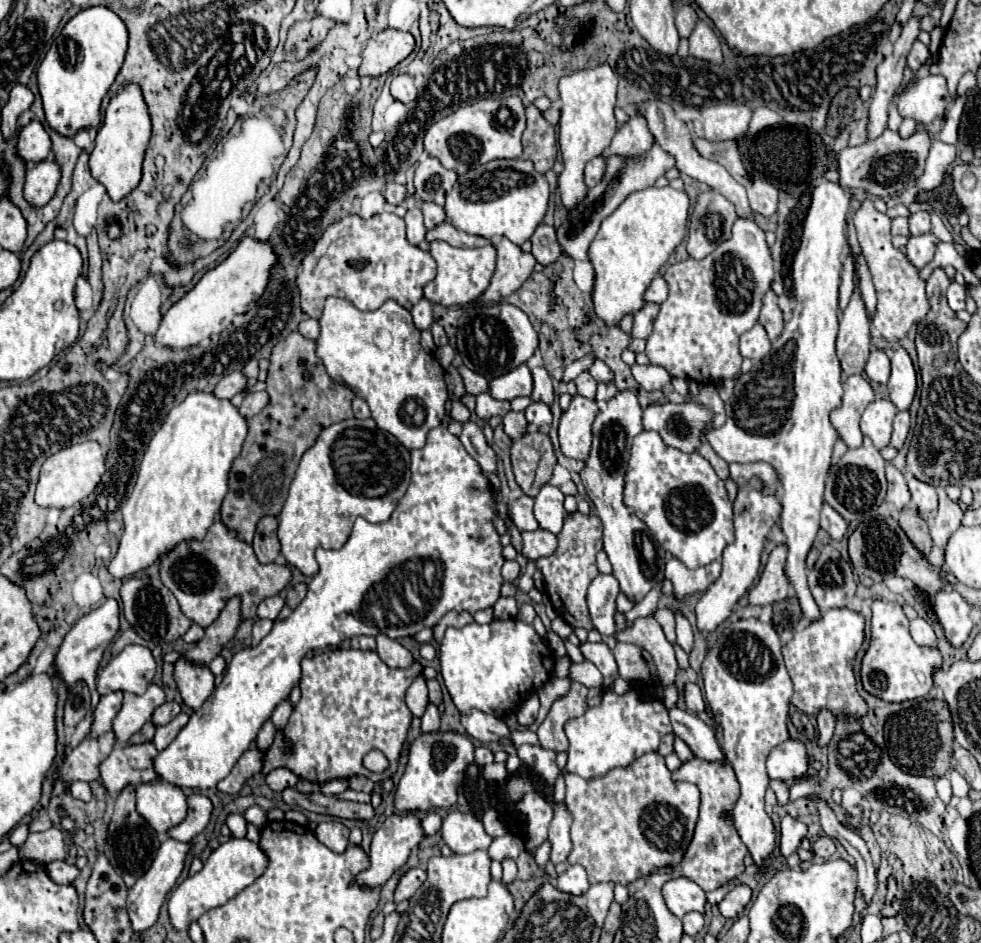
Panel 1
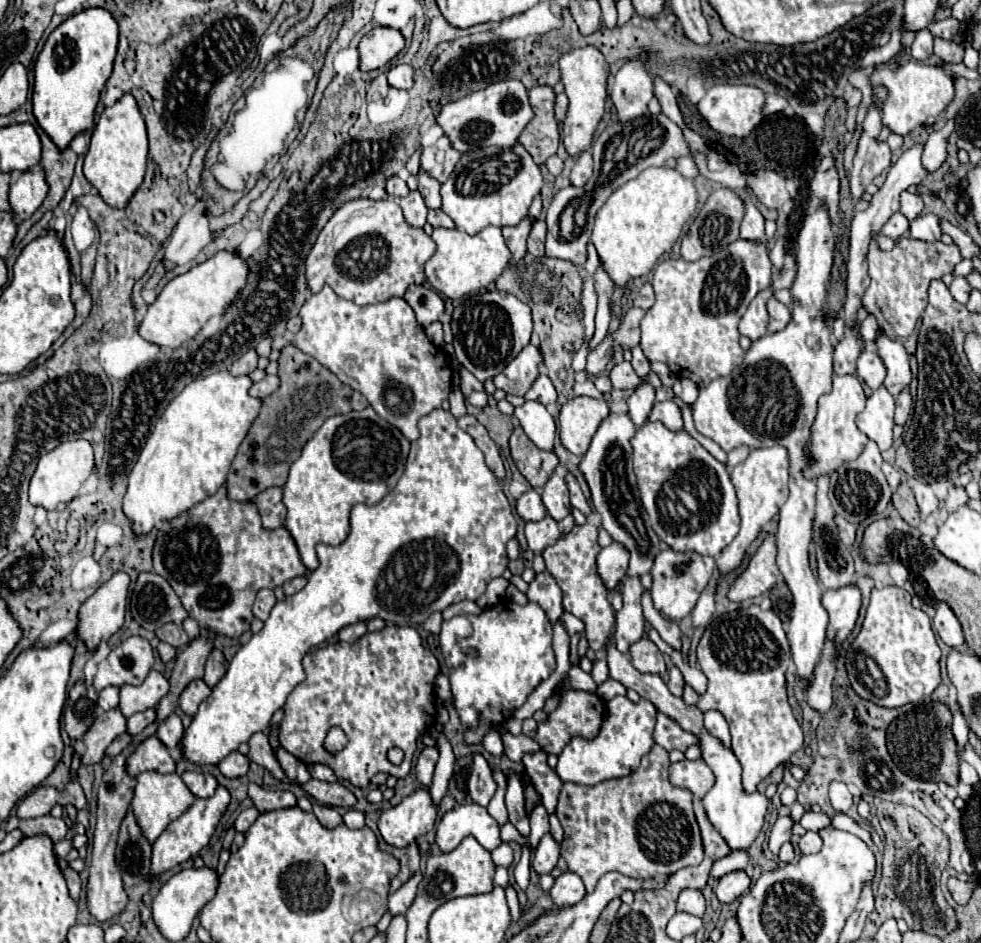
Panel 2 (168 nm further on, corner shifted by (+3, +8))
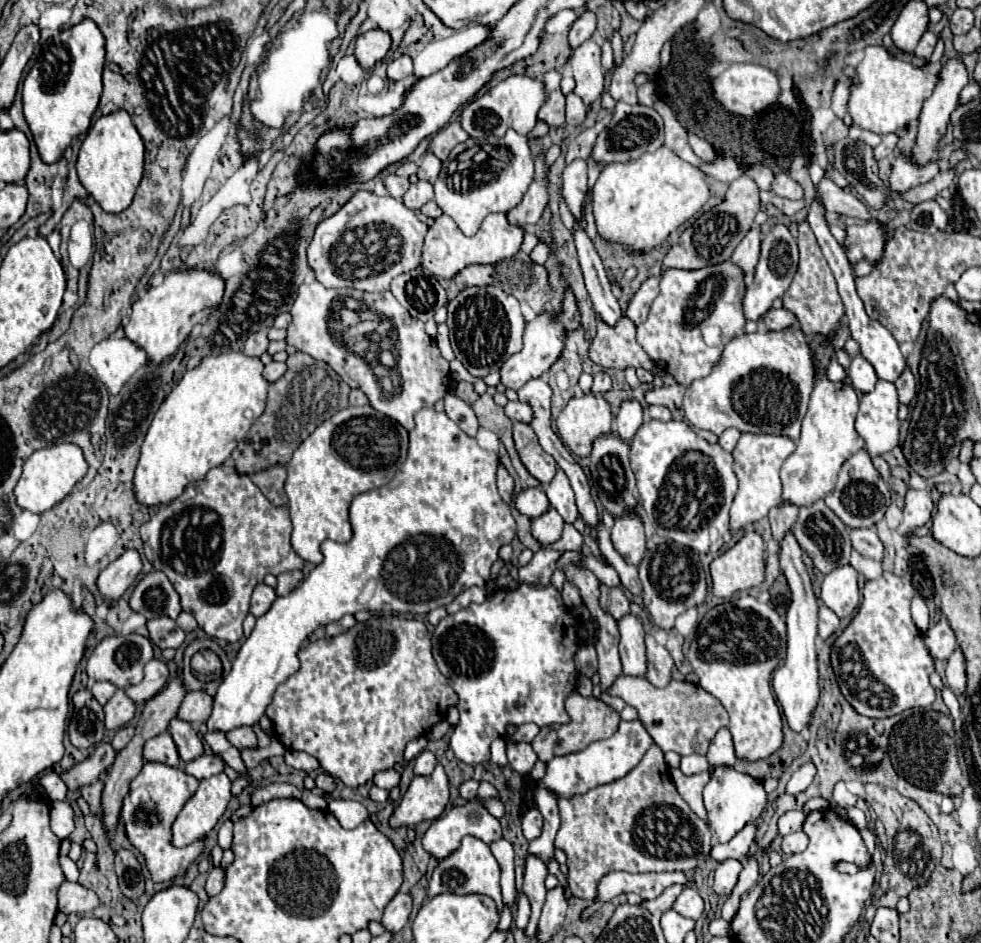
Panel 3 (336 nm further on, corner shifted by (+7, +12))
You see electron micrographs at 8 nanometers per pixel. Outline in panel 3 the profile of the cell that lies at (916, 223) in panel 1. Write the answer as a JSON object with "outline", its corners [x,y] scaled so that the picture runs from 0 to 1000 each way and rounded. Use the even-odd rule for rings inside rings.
{"outline":[[[914,168],[906,187],[908,201],[914,206],[923,206],[925,201],[945,191],[943,182],[957,182],[957,174],[951,170],[945,176],[933,176],[927,168]]]}

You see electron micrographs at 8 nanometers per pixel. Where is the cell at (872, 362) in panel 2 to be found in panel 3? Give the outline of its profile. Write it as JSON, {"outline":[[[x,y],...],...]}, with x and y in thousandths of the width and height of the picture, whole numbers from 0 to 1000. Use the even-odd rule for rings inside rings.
{"outline":[[[874,375],[867,382],[867,388],[865,388],[865,403],[867,403],[867,407],[870,407],[872,414],[888,416],[892,411],[892,405],[896,401],[894,401],[892,390],[878,375]]]}

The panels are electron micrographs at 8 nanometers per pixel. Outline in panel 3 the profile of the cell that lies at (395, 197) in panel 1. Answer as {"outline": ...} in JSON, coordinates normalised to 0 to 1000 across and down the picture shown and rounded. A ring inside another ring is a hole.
{"outline":[[[397,185],[390,193],[392,193],[394,204],[397,204],[401,210],[411,210],[411,206],[413,206],[415,199],[417,199],[417,191],[415,191],[415,189],[409,189],[409,187],[405,187],[405,185]]]}

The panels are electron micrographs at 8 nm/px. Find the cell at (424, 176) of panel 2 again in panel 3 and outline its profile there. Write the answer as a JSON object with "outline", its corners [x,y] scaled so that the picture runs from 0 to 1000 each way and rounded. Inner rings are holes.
{"outline":[[[435,161],[435,163],[431,165],[431,170],[429,170],[429,176],[427,176],[427,180],[425,180],[425,187],[427,187],[429,191],[437,193],[437,195],[443,195],[445,187],[448,187],[448,180],[450,180],[450,172],[448,172],[439,161]]]}

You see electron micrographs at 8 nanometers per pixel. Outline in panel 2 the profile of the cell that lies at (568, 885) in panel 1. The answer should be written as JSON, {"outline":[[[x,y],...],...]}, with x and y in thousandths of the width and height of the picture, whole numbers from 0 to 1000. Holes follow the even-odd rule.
{"outline":[[[578,923],[566,933],[560,948],[568,963],[578,963],[578,961],[588,959],[596,950],[596,940],[588,927]]]}

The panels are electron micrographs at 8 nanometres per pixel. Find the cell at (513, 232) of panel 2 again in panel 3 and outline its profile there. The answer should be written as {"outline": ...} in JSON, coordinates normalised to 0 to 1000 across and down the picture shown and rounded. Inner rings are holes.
{"outline":[[[549,165],[545,170],[545,193],[535,204],[531,216],[517,227],[521,240],[537,242],[541,238],[547,238],[547,233],[551,231],[551,225],[554,225],[554,221],[558,216],[556,189],[558,189],[558,180],[554,176],[554,165]]]}

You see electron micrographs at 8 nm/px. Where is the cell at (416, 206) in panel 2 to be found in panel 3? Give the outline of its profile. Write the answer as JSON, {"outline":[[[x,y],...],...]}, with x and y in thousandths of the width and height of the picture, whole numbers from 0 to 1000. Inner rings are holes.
{"outline":[[[427,191],[427,193],[419,195],[419,199],[411,208],[413,218],[419,221],[419,223],[427,223],[437,212],[441,212],[441,197],[437,193],[433,193],[433,191]]]}

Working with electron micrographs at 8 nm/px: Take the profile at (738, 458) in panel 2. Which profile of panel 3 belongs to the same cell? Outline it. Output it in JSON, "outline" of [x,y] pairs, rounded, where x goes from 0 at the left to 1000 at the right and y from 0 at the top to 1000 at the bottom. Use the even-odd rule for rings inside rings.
{"outline":[[[741,454],[741,456],[733,462],[733,471],[735,471],[737,477],[747,479],[747,475],[749,475],[749,471],[751,471],[751,467],[753,467],[754,462],[755,458],[751,456],[751,454]]]}

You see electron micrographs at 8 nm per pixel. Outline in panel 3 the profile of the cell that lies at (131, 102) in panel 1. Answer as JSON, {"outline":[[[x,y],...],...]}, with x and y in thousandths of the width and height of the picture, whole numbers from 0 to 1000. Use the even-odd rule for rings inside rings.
{"outline":[[[119,117],[115,121],[103,123],[91,136],[91,142],[81,159],[78,185],[83,195],[99,212],[99,216],[107,225],[119,227],[125,225],[138,208],[138,201],[146,189],[146,165],[148,165],[148,155],[131,119]]]}

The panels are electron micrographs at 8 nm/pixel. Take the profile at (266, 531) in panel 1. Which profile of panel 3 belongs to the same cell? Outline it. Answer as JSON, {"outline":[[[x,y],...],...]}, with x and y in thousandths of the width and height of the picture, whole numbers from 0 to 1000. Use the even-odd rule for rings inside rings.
{"outline":[[[278,494],[272,496],[270,501],[258,503],[256,509],[258,513],[270,524],[270,528],[278,534],[278,537],[291,537],[293,534],[293,526],[288,522],[288,513],[291,513],[291,494]]]}

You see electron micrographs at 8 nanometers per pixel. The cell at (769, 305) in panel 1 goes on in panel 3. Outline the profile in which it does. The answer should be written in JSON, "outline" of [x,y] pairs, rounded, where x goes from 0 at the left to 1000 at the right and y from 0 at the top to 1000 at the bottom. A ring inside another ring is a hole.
{"outline":[[[786,327],[780,335],[778,335],[778,344],[784,350],[798,350],[804,348],[808,344],[812,344],[812,337],[808,335],[808,331],[800,329],[800,327]]]}

